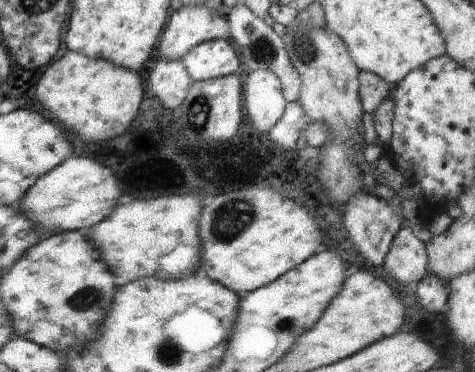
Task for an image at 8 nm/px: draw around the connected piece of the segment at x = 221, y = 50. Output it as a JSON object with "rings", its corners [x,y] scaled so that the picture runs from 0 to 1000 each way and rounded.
{"rings":[[[478,105],[425,113],[404,126],[383,167],[406,220],[503,194],[507,167]]]}

